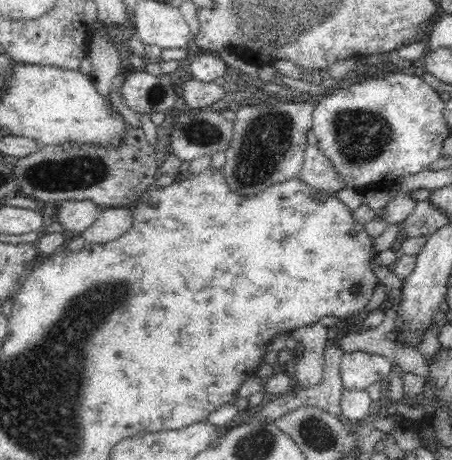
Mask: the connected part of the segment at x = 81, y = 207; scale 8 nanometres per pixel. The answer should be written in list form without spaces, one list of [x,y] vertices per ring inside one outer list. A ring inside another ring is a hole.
[[[64,201],[60,205],[56,222],[69,238],[82,236],[101,215],[101,208],[90,201]]]

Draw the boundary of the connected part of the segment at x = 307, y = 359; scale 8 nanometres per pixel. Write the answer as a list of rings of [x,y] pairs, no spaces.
[[[322,324],[301,326],[294,329],[292,336],[302,343],[302,353],[294,365],[293,386],[309,389],[322,378],[323,350],[328,342],[330,331]]]

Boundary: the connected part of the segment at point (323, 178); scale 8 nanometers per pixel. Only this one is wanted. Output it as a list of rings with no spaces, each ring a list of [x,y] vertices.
[[[312,131],[306,132],[306,149],[304,152],[303,168],[298,179],[310,189],[333,190],[342,188],[342,181],[336,177],[334,169],[322,154],[319,154],[316,136]]]

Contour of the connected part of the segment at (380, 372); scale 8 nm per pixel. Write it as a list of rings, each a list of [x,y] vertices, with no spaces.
[[[356,350],[344,352],[340,363],[343,388],[365,390],[371,384],[388,378],[393,362],[379,354],[370,354]]]

